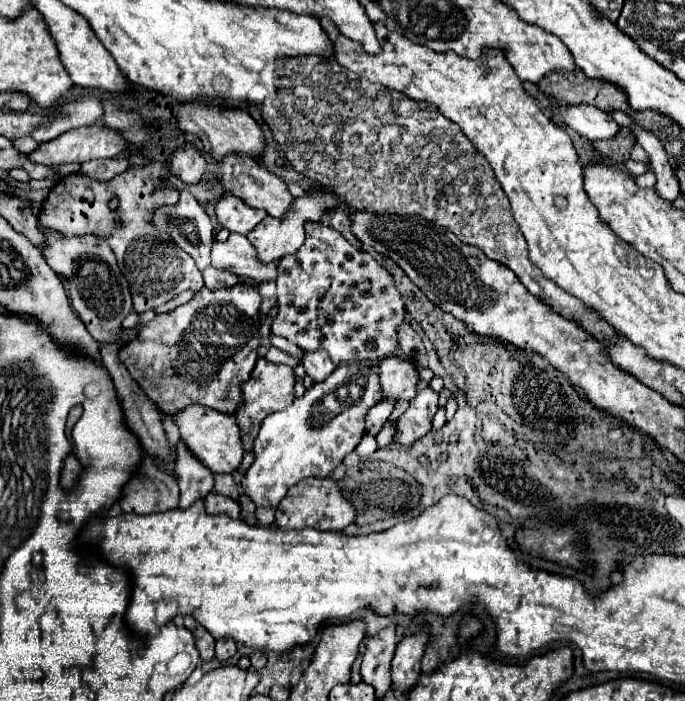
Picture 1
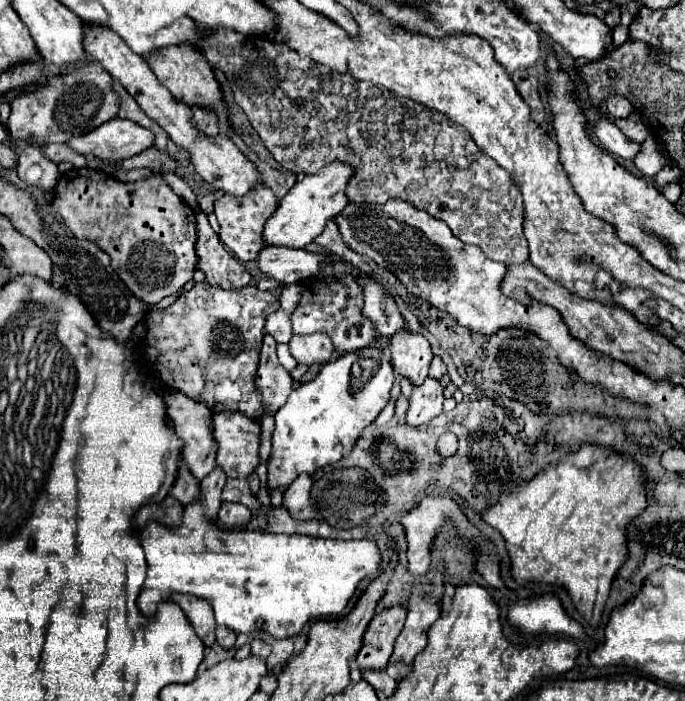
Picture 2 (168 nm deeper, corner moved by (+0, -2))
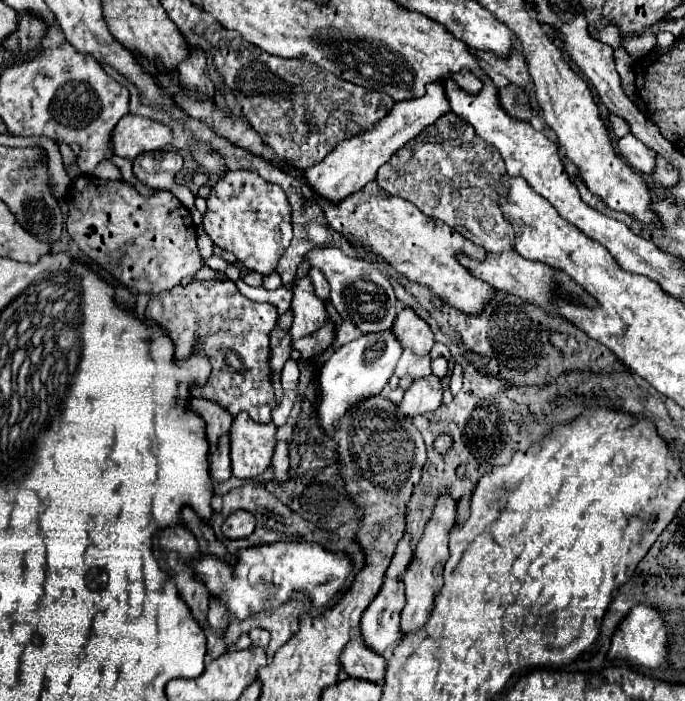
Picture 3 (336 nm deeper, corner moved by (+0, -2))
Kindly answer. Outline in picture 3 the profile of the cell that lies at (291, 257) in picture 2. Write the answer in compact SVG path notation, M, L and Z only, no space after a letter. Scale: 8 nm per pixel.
M314 249L306 255L312 267L322 269L330 283L330 301L344 321L354 323L362 333L378 333L392 327L396 319L396 295L390 281L376 269L374 263L348 257L340 249Z

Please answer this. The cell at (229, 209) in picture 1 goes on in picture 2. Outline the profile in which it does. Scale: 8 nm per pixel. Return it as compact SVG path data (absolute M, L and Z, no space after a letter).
M260 185L258 189L254 189L254 193L248 193L244 197L230 197L224 195L218 201L214 201L214 213L218 217L220 223L220 241L240 259L240 261L254 261L258 257L258 251L264 249L264 241L262 241L262 229L266 219L270 217L270 213L274 213L278 207L278 199L274 197L272 189L266 185Z

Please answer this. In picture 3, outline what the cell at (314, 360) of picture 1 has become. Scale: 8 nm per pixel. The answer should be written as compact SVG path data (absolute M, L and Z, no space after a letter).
M306 275L302 279L294 279L292 281L292 327L290 327L290 335L294 341L318 331L324 323L326 323L326 309L324 303L316 297L314 293L314 285L312 279Z

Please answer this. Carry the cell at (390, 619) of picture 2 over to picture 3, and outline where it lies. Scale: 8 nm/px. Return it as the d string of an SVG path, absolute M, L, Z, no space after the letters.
M384 579L382 589L362 615L362 637L376 653L384 653L400 639L400 611L404 607L404 585L400 579Z

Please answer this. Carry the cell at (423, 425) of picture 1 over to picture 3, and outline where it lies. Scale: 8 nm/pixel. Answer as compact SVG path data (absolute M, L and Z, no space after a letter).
M436 375L416 379L398 403L398 411L406 417L414 417L426 411L434 411L442 403L442 383Z

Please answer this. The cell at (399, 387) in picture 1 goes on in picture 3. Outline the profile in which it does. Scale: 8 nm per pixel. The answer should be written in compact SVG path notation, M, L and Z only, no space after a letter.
M404 307L392 325L394 335L402 347L410 347L416 355L428 355L434 345L434 333L430 325L420 319L410 307Z

